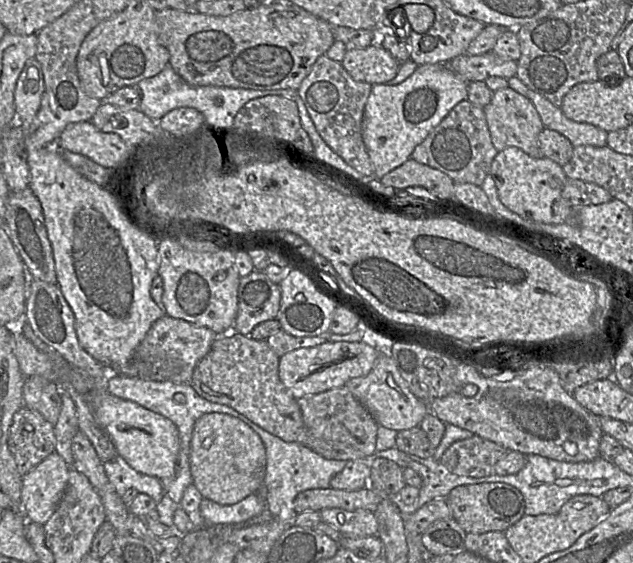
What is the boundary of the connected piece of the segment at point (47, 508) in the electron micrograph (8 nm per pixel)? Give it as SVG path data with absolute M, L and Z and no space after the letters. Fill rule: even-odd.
M54 452L22 477L19 505L28 522L44 525L55 512L69 479L70 466Z

